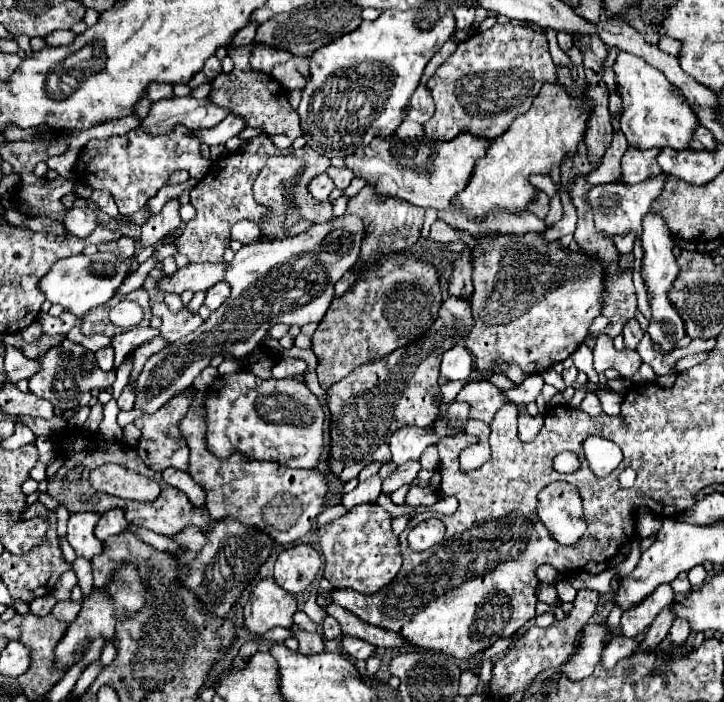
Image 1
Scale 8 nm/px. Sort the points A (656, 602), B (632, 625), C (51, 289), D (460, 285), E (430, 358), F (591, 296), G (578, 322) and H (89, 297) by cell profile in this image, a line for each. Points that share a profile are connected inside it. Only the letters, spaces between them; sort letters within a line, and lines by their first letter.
A B
C H
D
E
F G

